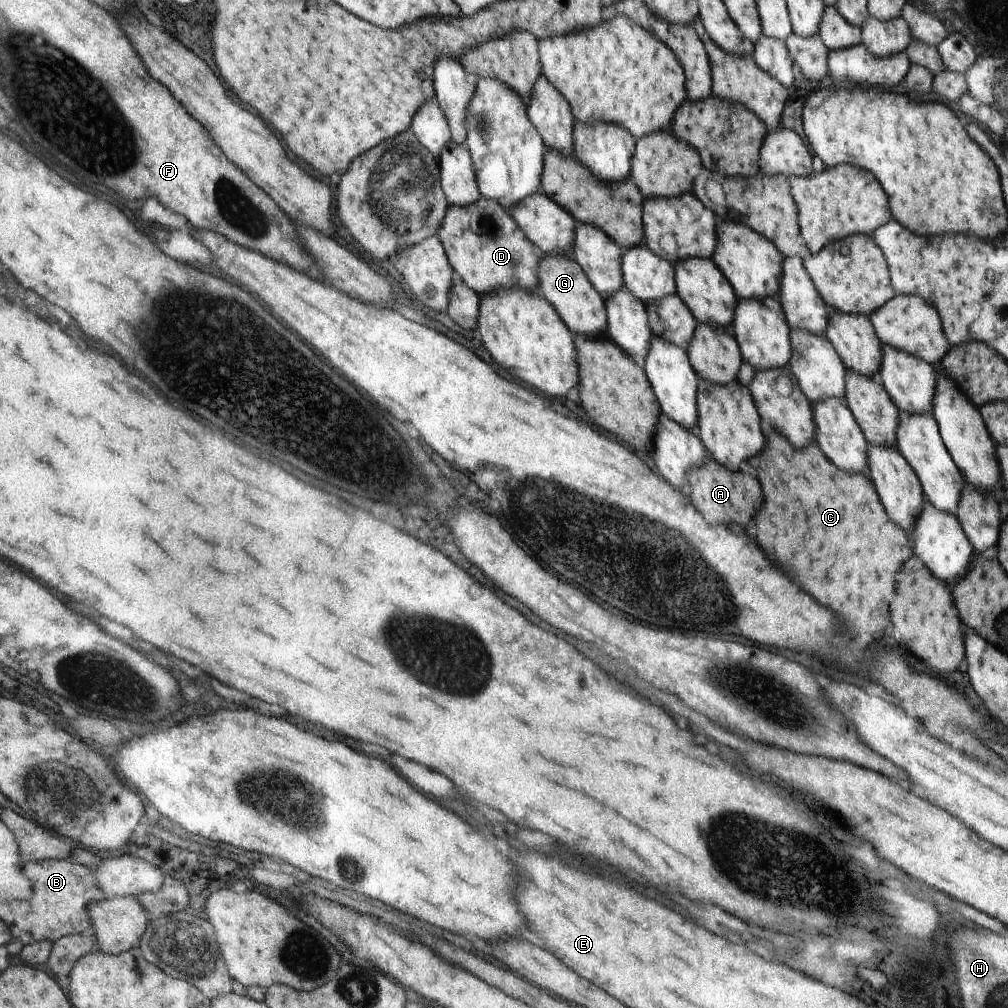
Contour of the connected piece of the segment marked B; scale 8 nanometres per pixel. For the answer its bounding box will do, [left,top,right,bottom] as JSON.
[21,859,108,941]

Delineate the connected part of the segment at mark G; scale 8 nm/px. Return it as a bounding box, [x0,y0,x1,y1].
[538,254,609,336]

